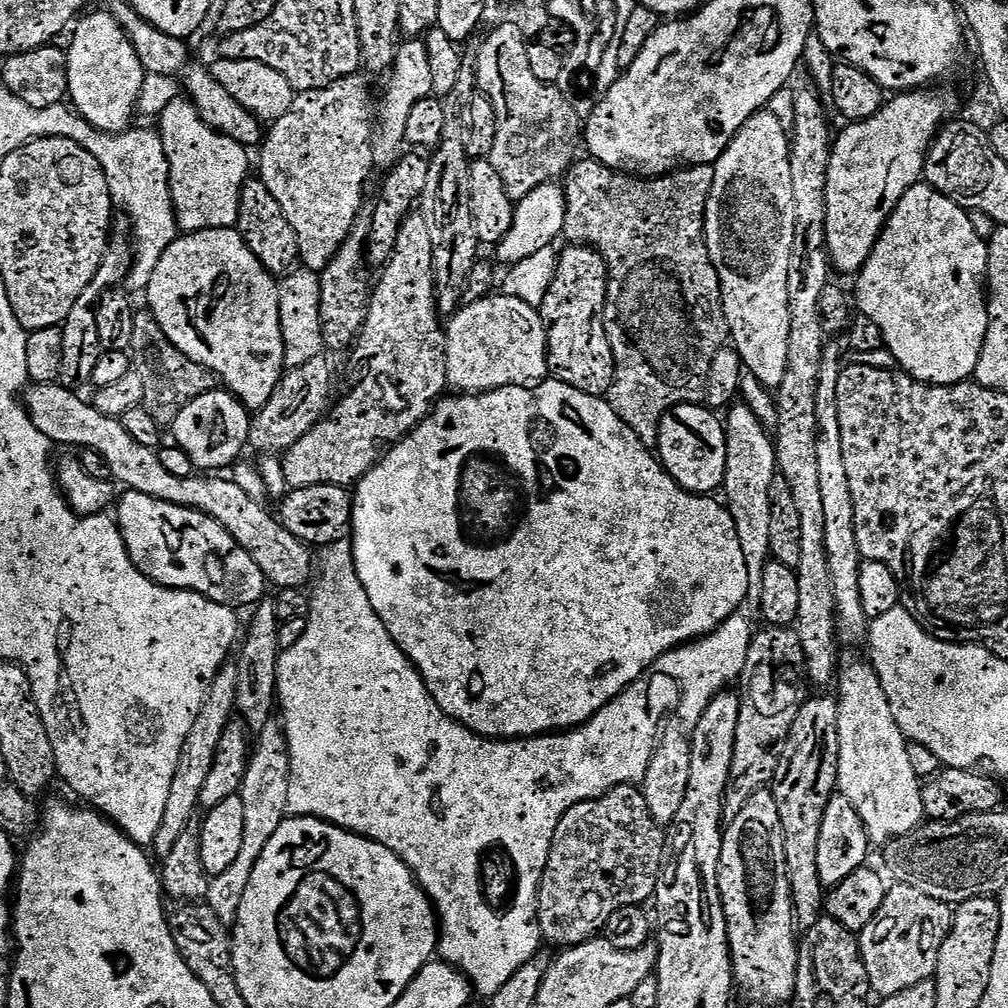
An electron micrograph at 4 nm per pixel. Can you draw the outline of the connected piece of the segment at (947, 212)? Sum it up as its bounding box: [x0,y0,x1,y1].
[859,206,988,388]

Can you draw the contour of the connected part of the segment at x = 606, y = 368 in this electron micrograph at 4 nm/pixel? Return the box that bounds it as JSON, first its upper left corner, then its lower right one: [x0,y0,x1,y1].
[542,246,616,398]

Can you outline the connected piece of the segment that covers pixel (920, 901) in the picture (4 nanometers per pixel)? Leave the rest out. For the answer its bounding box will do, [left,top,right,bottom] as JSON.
[859,884,953,1001]

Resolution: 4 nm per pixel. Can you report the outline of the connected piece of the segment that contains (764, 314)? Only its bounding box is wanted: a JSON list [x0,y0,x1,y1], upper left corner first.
[704,110,796,376]

